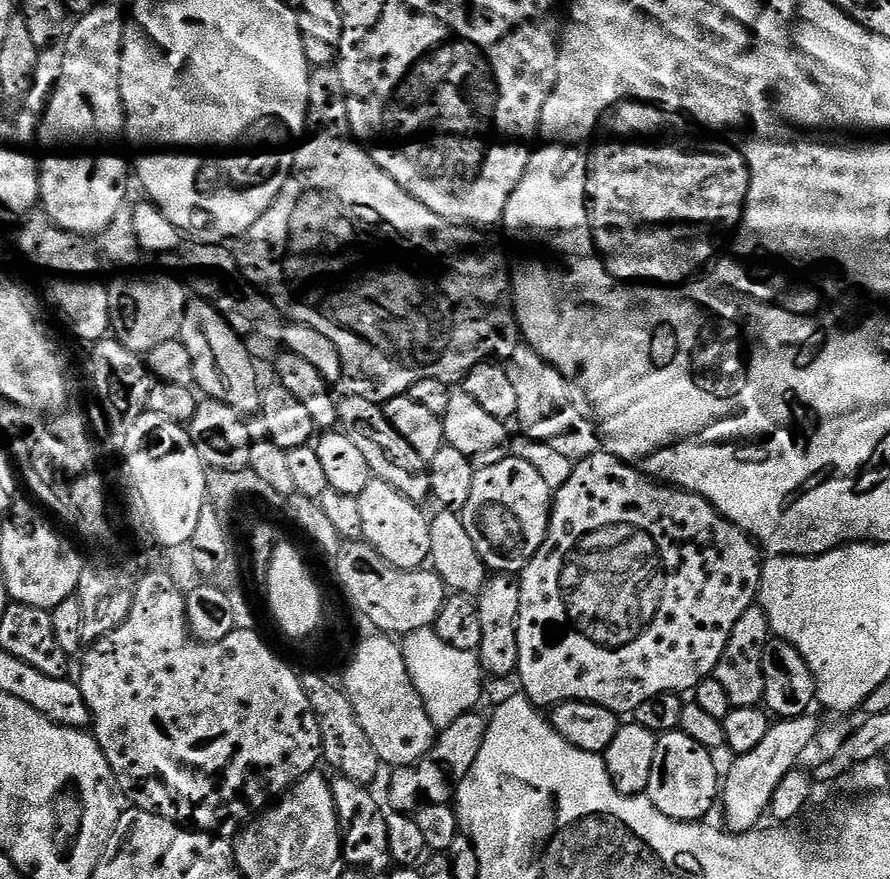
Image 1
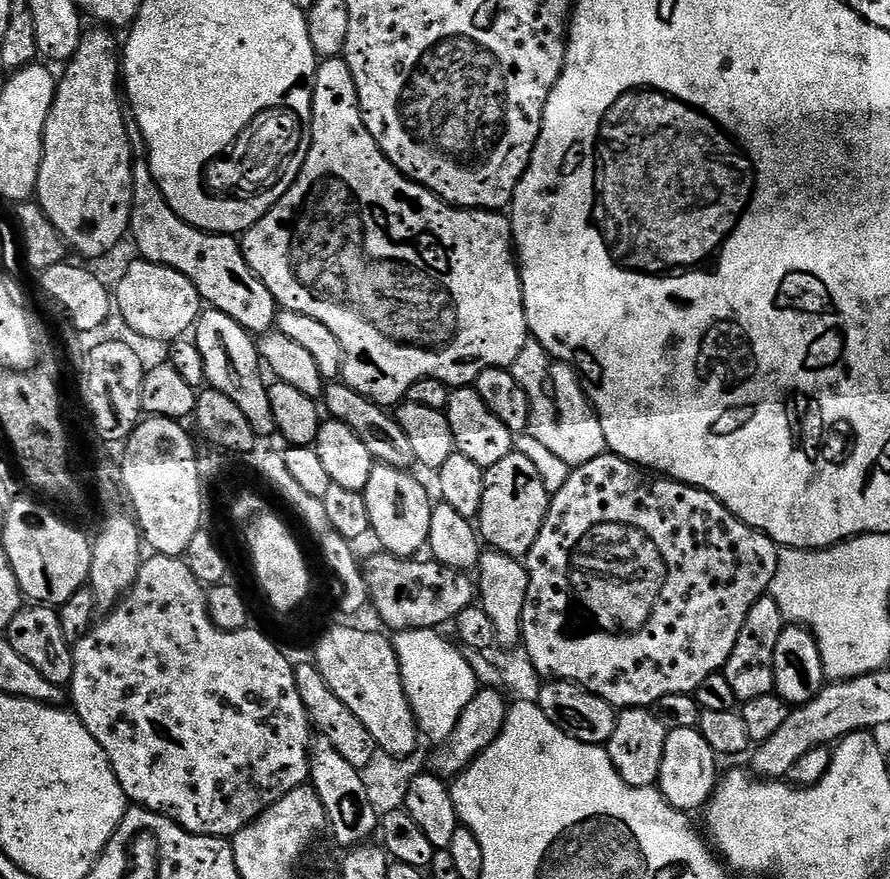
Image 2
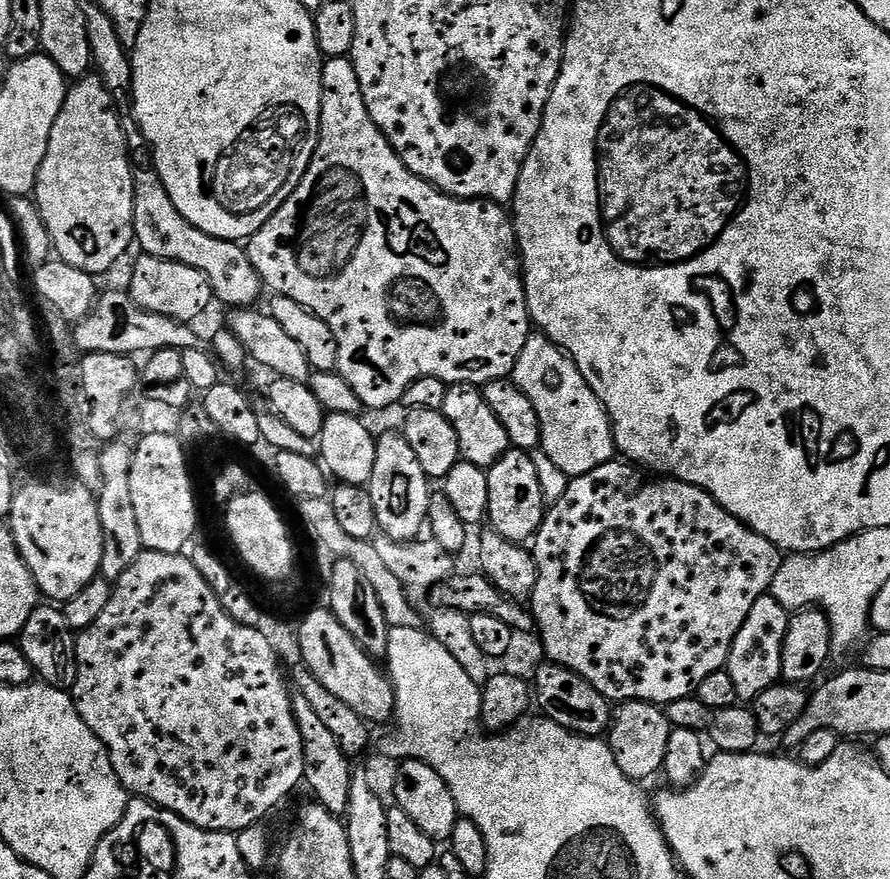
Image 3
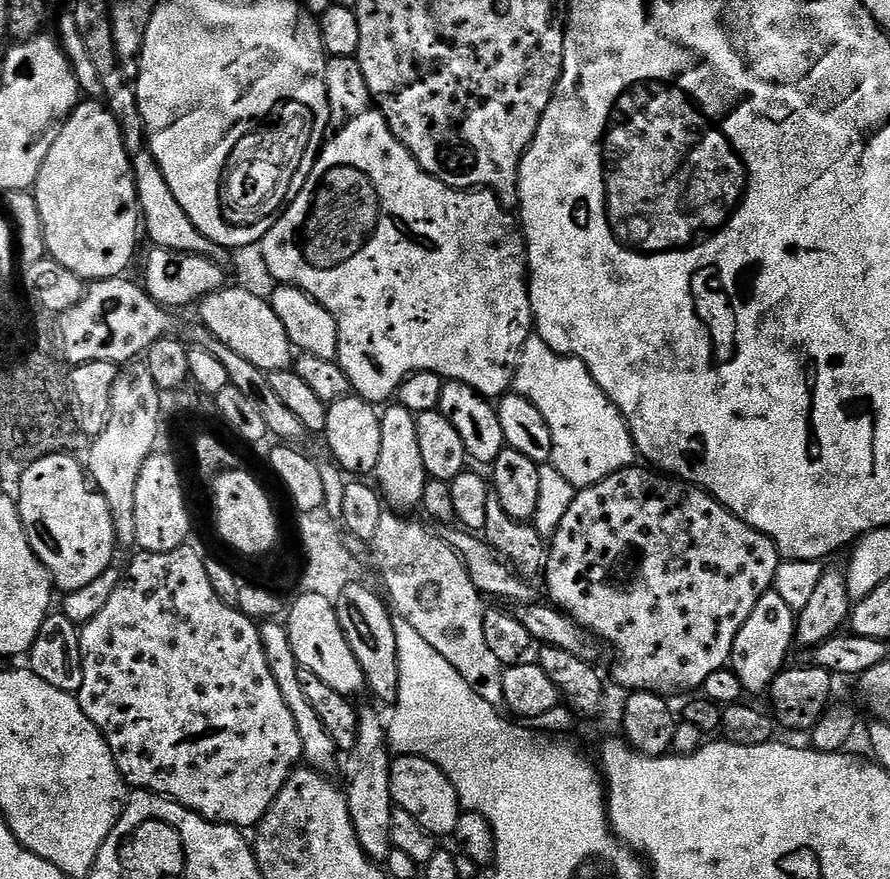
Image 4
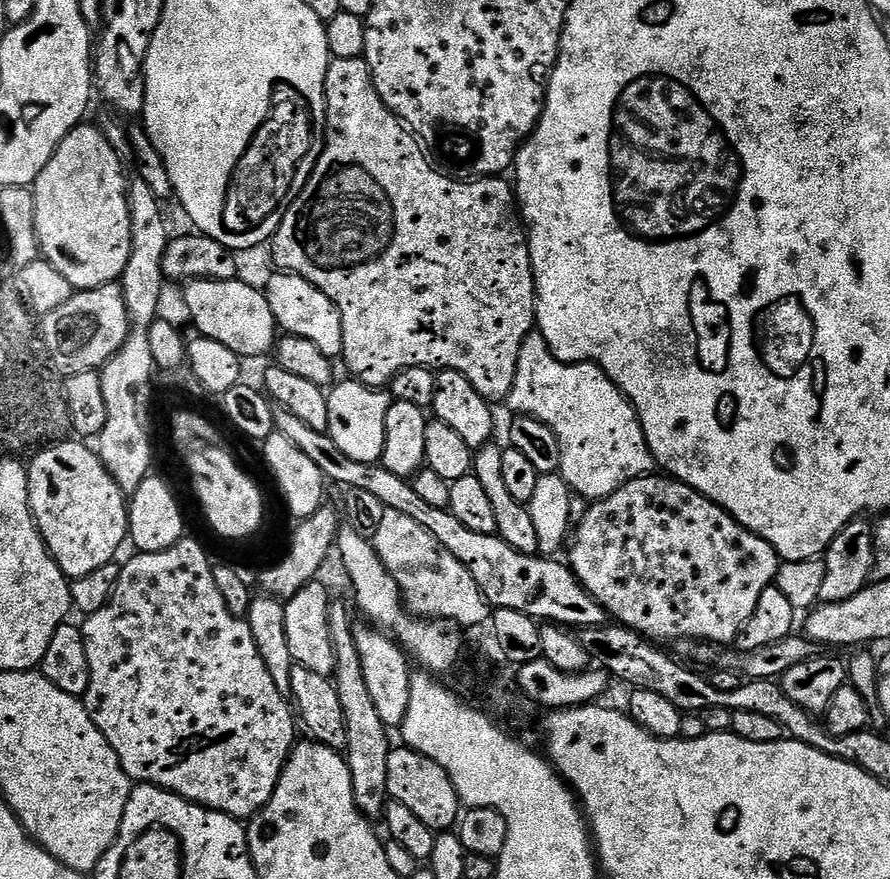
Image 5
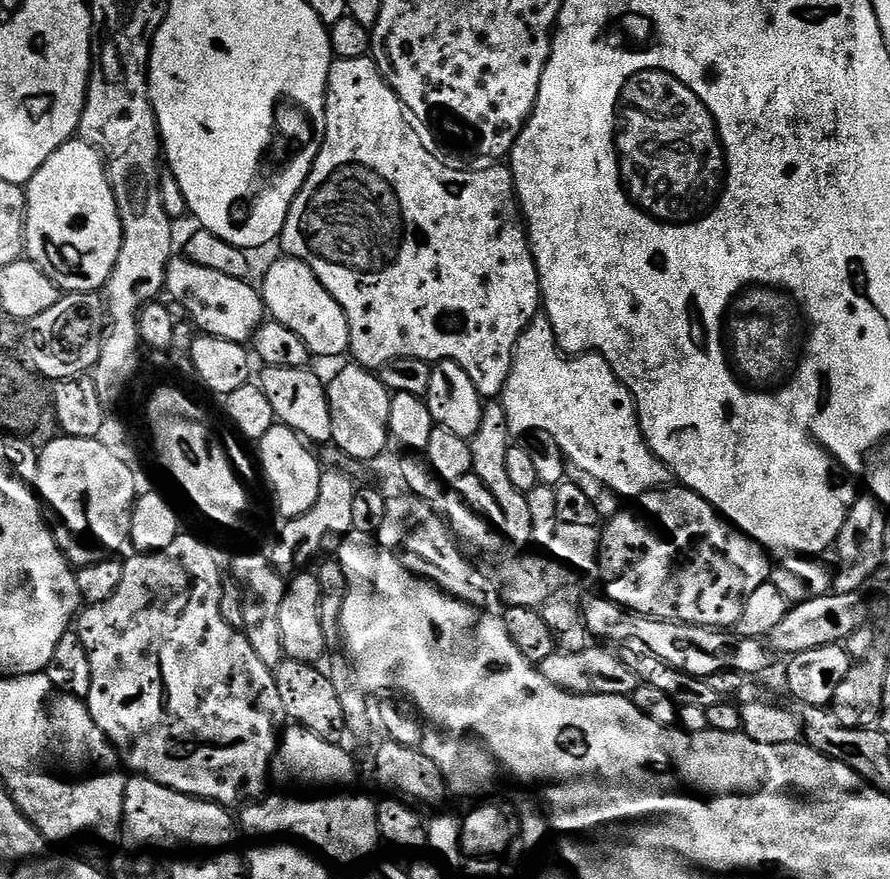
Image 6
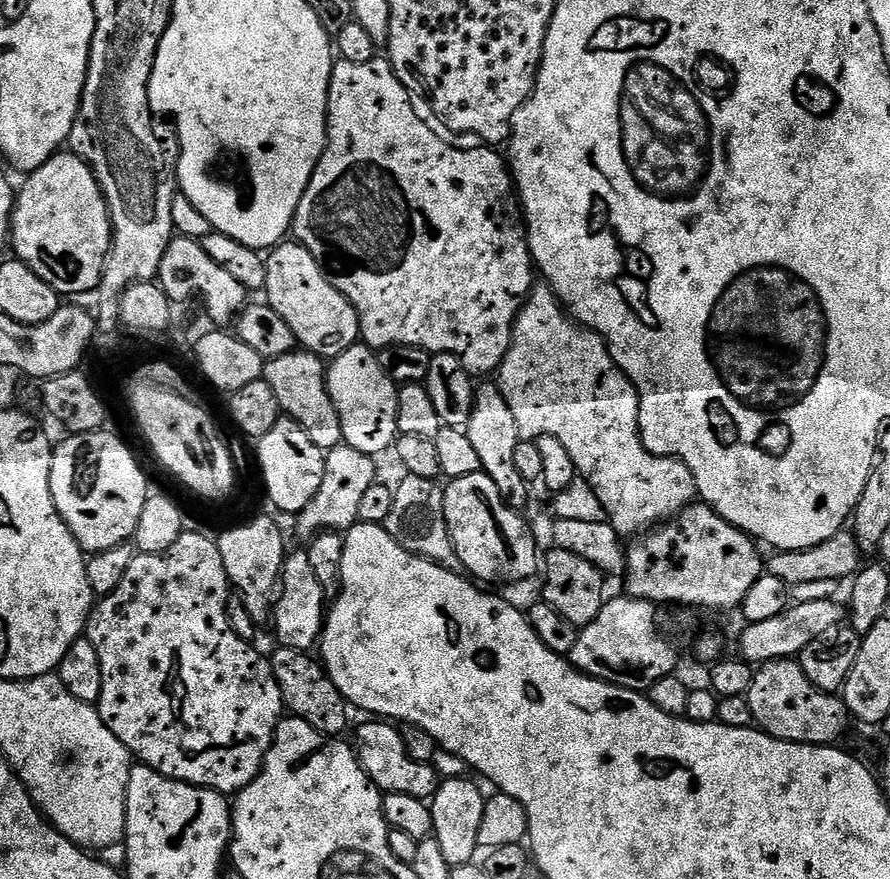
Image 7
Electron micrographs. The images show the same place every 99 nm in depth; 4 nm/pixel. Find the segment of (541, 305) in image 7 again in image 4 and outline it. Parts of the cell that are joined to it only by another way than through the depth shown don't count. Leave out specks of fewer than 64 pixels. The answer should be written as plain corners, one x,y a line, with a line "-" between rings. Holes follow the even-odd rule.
538,335
529,336
516,363
515,395
538,406
546,426
550,426
552,458
550,463
574,489
589,488
602,478
610,478
623,468
637,463
636,443
618,406
594,382
588,367
578,358
561,356

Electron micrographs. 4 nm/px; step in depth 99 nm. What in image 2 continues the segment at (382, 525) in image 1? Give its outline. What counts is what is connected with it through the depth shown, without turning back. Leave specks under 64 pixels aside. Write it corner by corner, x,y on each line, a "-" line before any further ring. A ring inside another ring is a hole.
376,464
370,474
370,482
366,482
363,490
366,507
370,509
371,535
380,539
379,547
383,551
405,558
425,551
434,507
434,500
428,497
423,482
415,480
412,474
402,468

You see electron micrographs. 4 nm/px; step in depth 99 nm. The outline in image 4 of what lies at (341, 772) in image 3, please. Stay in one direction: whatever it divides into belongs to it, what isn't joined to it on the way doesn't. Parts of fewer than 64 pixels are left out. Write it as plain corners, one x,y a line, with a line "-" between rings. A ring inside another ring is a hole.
279,619
266,620
259,625
262,638
262,650
266,650
266,666
270,666
270,674
274,674
274,682
278,682
278,690
282,690
282,698
286,698
286,706
290,706
290,714
294,714
294,726
298,726
298,738
302,738
302,760
307,767
316,772
332,774
337,771
338,749
334,738
322,726
322,718
314,714
314,706
306,699
306,693
302,691
302,685
298,679
300,664
294,654
294,646
290,646
290,634
287,627

